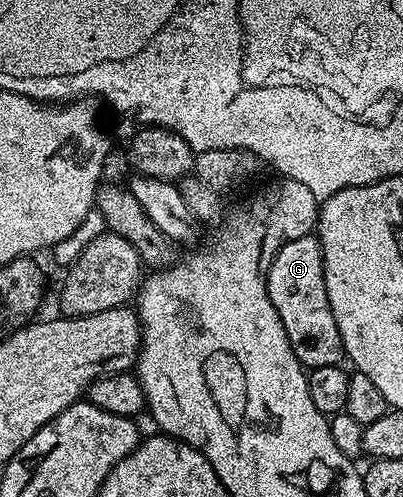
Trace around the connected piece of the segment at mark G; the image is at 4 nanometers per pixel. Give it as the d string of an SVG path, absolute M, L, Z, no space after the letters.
M319 236L290 239L280 248L268 268L268 294L274 311L278 311L278 319L282 319L286 339L290 339L290 347L305 370L340 365L345 360L342 335L338 335L330 299L326 299L324 256Z

